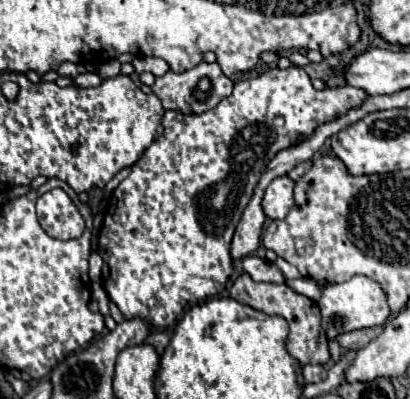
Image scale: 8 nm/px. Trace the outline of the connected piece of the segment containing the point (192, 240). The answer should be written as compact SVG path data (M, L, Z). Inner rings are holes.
M290 66L286 70L270 68L258 78L240 80L230 98L224 98L214 110L200 116L184 116L168 110L164 114L162 136L142 154L128 178L114 190L100 232L100 254L104 260L102 284L124 318L140 316L156 328L170 328L188 304L218 296L232 274L228 248L234 228L258 186L266 164L280 150L308 140L320 124L344 116L366 100L368 96L362 88L350 88L348 84L316 90L304 68Z

